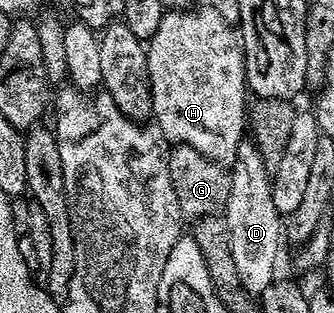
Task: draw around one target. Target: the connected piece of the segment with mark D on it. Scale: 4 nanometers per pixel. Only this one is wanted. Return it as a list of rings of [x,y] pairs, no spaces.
[[[243,141],[237,150],[237,159],[231,167],[231,197],[223,217],[228,223],[229,244],[236,273],[246,292],[259,297],[274,282],[275,265],[283,243],[283,217],[275,207],[272,178],[261,151],[249,141]]]

